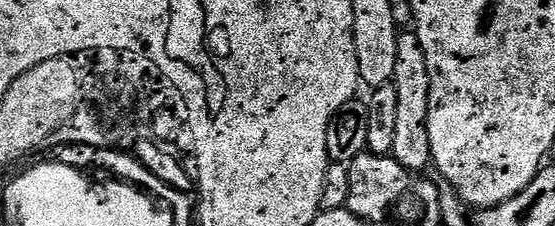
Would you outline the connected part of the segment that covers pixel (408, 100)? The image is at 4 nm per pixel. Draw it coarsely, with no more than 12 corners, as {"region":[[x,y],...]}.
{"region":[[418,34],[395,36],[397,126],[391,156],[432,163],[429,66]]}

